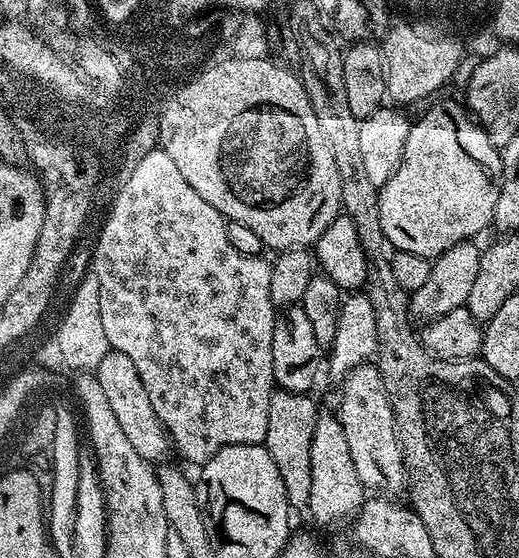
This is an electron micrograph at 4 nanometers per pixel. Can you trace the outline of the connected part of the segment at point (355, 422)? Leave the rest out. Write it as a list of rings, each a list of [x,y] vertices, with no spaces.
[[[367,362],[347,372],[342,384],[342,401],[336,407],[338,421],[342,424],[344,438],[348,438],[348,450],[360,474],[363,489],[374,494],[398,498],[407,491],[406,467],[402,461],[402,448],[398,445],[398,431],[392,414],[392,402],[388,402],[388,390],[384,390],[384,378],[380,378],[377,363]]]

